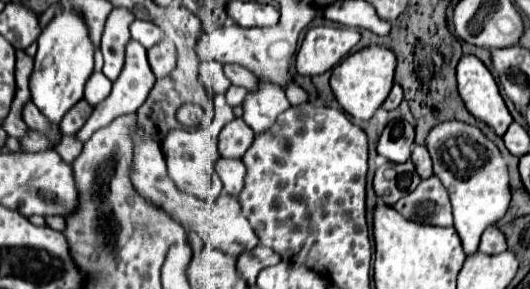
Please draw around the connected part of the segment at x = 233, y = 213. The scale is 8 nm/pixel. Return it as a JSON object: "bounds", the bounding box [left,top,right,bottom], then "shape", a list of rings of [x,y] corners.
{"bounds":[132,129,260,257],"shape":[[[136,129],[136,155],[134,155],[134,171],[132,171],[132,183],[138,193],[148,197],[152,203],[162,207],[174,221],[186,225],[188,229],[196,231],[204,241],[212,241],[214,247],[218,247],[222,253],[228,253],[232,257],[242,255],[244,251],[254,249],[260,241],[258,235],[252,231],[252,225],[248,219],[240,213],[240,201],[232,195],[220,195],[216,203],[206,203],[202,199],[194,199],[190,195],[184,195],[176,189],[176,185],[166,175],[164,157],[160,151],[160,145],[150,141],[144,131]]]}

